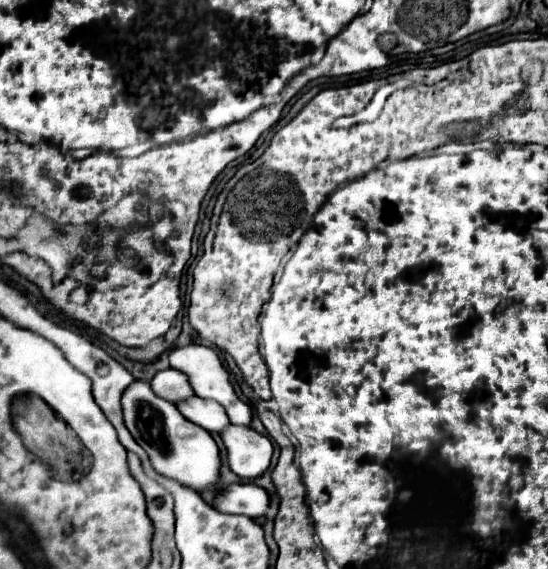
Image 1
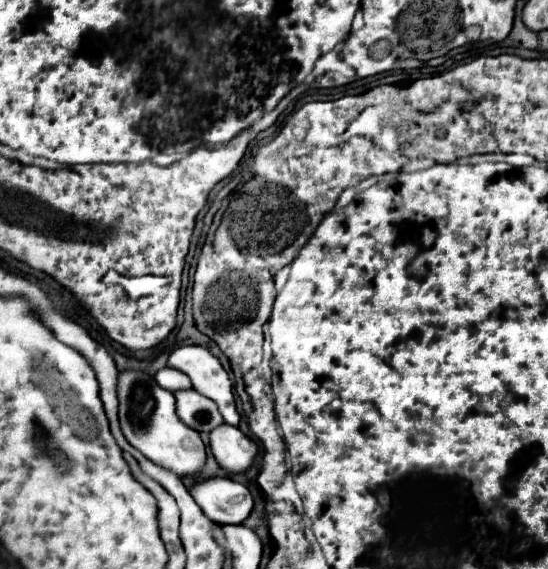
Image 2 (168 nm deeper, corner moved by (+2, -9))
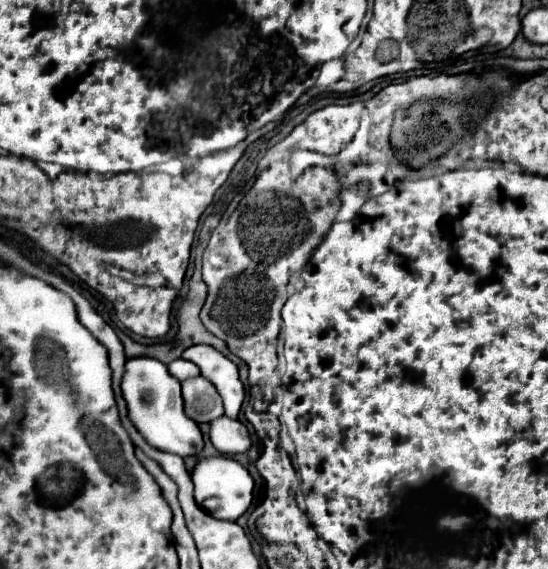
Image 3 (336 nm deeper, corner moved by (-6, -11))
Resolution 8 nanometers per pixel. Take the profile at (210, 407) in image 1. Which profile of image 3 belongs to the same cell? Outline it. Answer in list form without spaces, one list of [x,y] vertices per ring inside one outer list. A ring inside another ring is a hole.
[[[194,377],[184,381],[182,397],[184,397],[186,415],[196,423],[210,423],[212,419],[224,415],[224,407],[218,391],[204,377]]]

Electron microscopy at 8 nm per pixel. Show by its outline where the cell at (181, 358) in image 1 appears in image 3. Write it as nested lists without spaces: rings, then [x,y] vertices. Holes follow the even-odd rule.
[[[192,345],[182,353],[182,359],[192,361],[200,367],[200,373],[220,391],[224,401],[226,415],[238,419],[242,401],[244,401],[244,387],[238,379],[238,367],[226,359],[220,351],[208,345]]]

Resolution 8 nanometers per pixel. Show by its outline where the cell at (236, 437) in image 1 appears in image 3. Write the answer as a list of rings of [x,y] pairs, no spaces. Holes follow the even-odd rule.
[[[220,417],[210,423],[210,441],[222,455],[238,455],[246,453],[252,447],[248,429],[230,417]]]

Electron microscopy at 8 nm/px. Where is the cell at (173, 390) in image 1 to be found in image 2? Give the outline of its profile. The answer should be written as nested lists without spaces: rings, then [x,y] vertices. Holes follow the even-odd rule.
[[[172,367],[160,369],[160,371],[154,375],[154,379],[158,381],[160,387],[164,387],[164,389],[168,389],[168,391],[172,391],[172,393],[176,393],[176,391],[180,391],[180,389],[190,389],[190,387],[192,387],[188,375],[182,373],[182,371],[178,371],[178,369],[172,369]]]

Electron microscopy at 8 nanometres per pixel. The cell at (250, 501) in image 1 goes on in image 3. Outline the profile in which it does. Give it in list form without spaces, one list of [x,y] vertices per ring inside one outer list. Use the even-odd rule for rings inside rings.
[[[220,455],[202,459],[202,461],[198,461],[198,465],[192,471],[192,481],[194,481],[196,503],[216,519],[238,521],[238,517],[242,517],[252,503],[254,481],[250,477],[250,473],[246,471],[246,467],[242,467],[236,459],[220,457]]]

